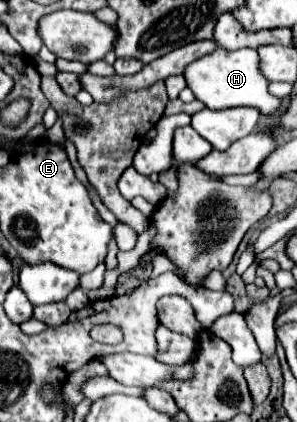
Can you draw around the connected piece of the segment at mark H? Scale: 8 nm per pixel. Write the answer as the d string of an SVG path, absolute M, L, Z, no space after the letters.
M215 49L213 53L199 57L183 69L187 87L195 93L209 109L227 109L227 107L257 107L261 115L273 115L281 101L267 91L267 79L259 73L259 55L255 49L237 49L233 53L225 49Z

